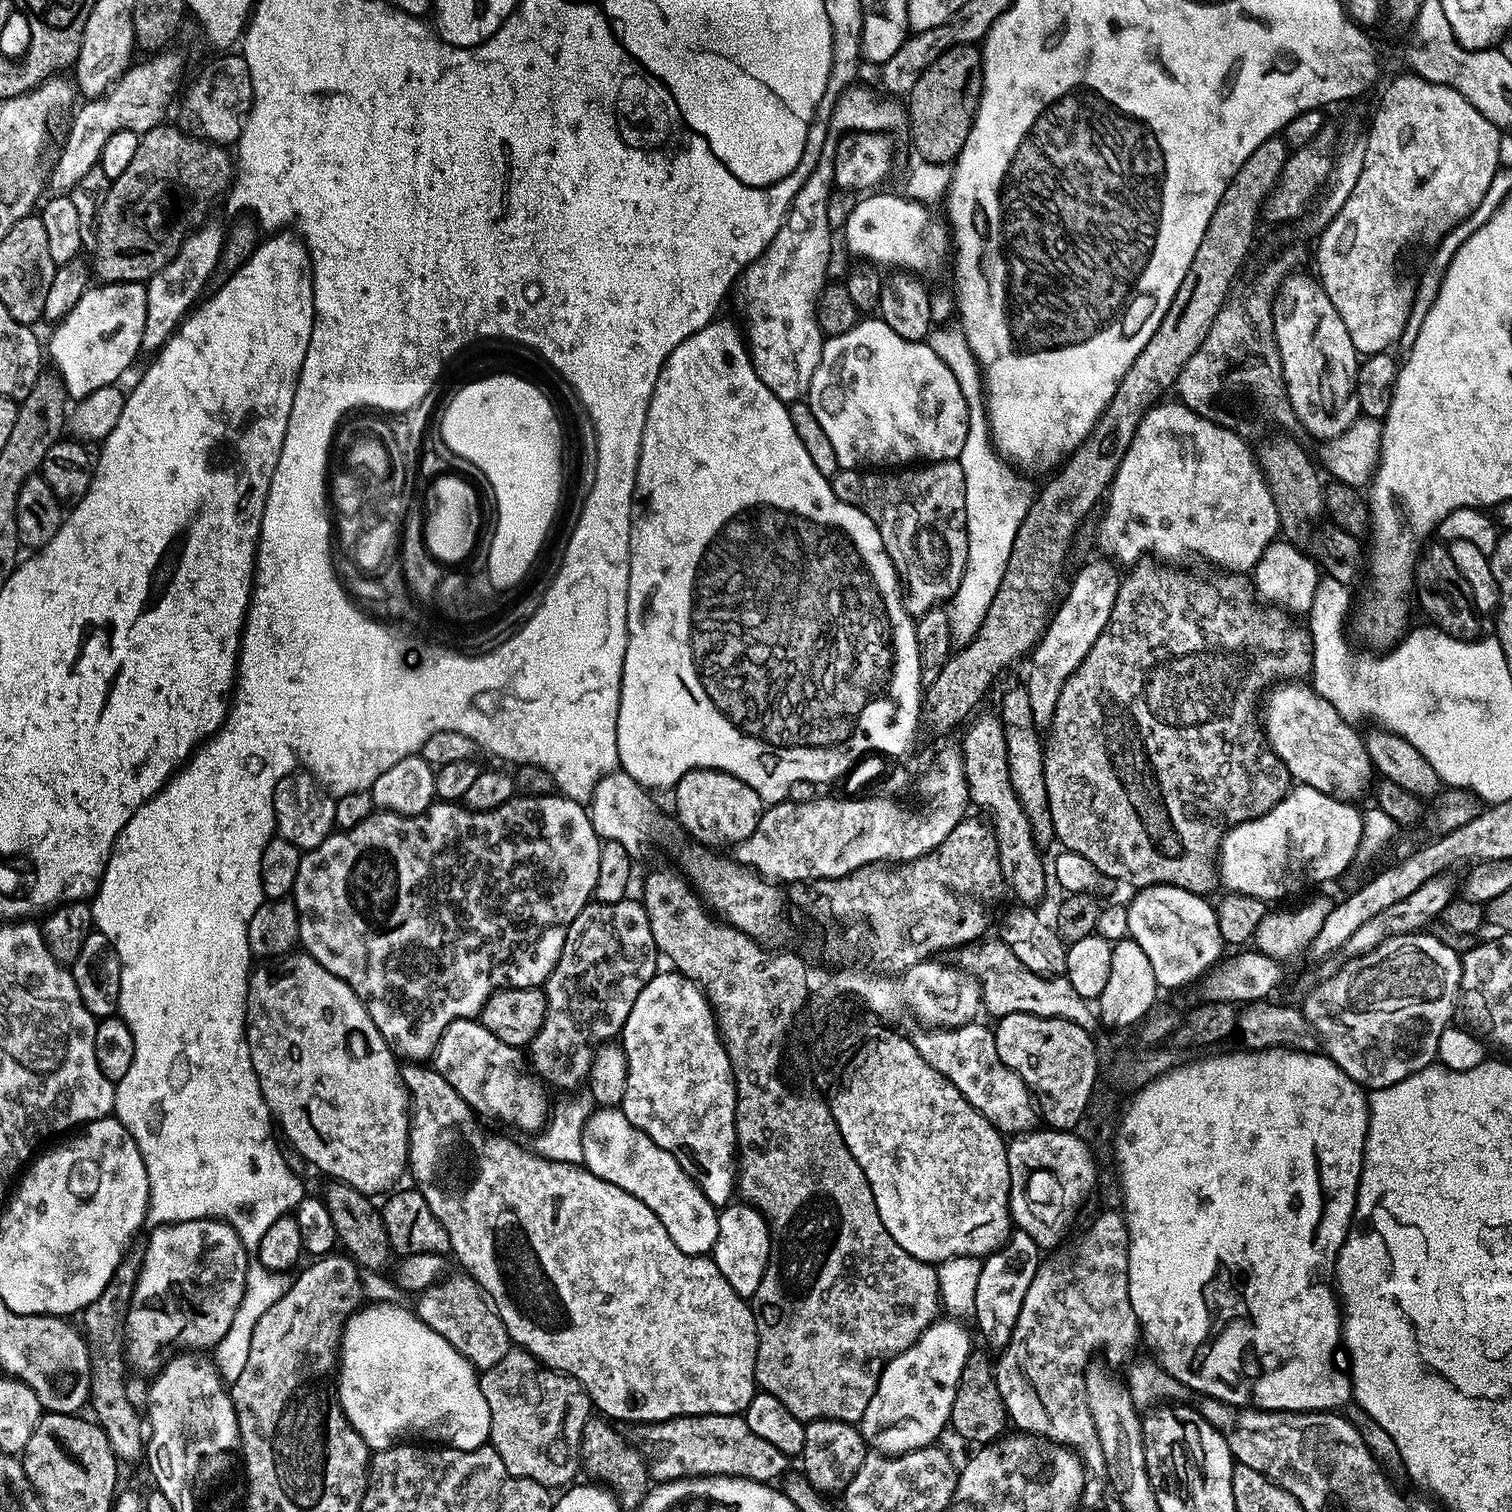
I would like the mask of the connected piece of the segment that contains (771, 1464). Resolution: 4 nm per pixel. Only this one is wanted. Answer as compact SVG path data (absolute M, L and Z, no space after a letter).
M675 1416L657 1424L637 1423L630 1435L631 1443L648 1465L653 1481L687 1480L694 1476L741 1476L759 1484L779 1481L789 1471L789 1457L758 1438L754 1430L738 1416Z

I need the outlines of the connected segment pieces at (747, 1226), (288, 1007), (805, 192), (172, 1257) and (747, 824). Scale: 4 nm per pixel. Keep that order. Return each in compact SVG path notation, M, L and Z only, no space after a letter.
M732 1202L719 1209L718 1238L712 1247L710 1259L718 1266L718 1270L722 1270L722 1278L730 1282L739 1296L755 1296L762 1282L762 1274L766 1274L771 1249L772 1234L764 1215L757 1208L747 1202Z
M303 950L293 951L291 954L273 959L271 962L264 962L264 964L253 971L248 982L248 1009L246 1010L246 1018L244 1019L246 1031L248 1033L248 1049L250 1050L250 1058L254 1062L254 1074L258 1078L258 1086L262 1090L262 1094L266 1098L268 1108L272 1111L275 1123L284 1131L284 1136L317 1168L320 1172L325 1172L328 1178L332 1180L341 1180L344 1184L354 1186L354 1190L363 1192L365 1194L377 1194L376 1192L387 1193L393 1187L392 1183L399 1178L400 1175L405 1175L406 1169L409 1167L408 1162L408 1130L410 1127L410 1101L408 1099L408 1090L404 1087L404 1080L400 1077L401 1065L398 1063L398 1057L389 1044L382 1038L382 1034L378 1030L378 1026L374 1026L374 1022L370 1018L370 1014L366 1010L366 1006L358 998L358 994L354 994L354 990L350 990L350 986L346 986L346 982L342 982L334 974L330 974L330 970L326 970L326 966L322 966L313 956L309 956Z
M830 131L822 137L818 162L793 198L784 225L763 254L740 273L734 288L744 307L746 347L754 370L768 389L785 402L807 397L824 349L826 336L816 317L816 304L826 287L828 263L832 260L834 227L827 221L827 200L836 182L834 154L839 141L840 136Z
M177 1220L151 1231L126 1323L127 1363L147 1374L159 1372L177 1354L216 1347L238 1314L250 1263L249 1249L222 1220Z
M696 768L693 772L686 773L677 782L674 795L675 819L691 839L699 840L705 846L735 846L750 838L758 826L760 813L766 807L760 795L750 790L746 782L725 772L717 772L714 768Z

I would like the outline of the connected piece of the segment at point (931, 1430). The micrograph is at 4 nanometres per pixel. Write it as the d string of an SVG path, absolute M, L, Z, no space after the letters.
M951 1318L937 1319L902 1354L898 1354L882 1370L874 1398L866 1406L866 1414L858 1429L867 1447L886 1456L900 1456L919 1448L935 1445L943 1428L949 1427L954 1394L962 1378L962 1366L974 1351L963 1323Z

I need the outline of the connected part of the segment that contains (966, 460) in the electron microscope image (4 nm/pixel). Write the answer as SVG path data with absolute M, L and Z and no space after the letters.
M955 323L939 324L929 331L926 342L930 350L946 362L950 374L958 378L968 407L966 443L958 458L966 478L966 566L962 570L962 582L946 608L951 639L967 642L974 638L978 626L982 626L986 610L990 610L990 602L994 602L994 594L998 594L998 586L1002 586L1002 574L1006 574L1006 562L1010 562L1010 550L1014 550L1014 534L1018 534L1018 526L1030 510L1034 492L1018 473L1011 472L1016 470L1001 459L990 443L980 367L966 342L966 334Z

